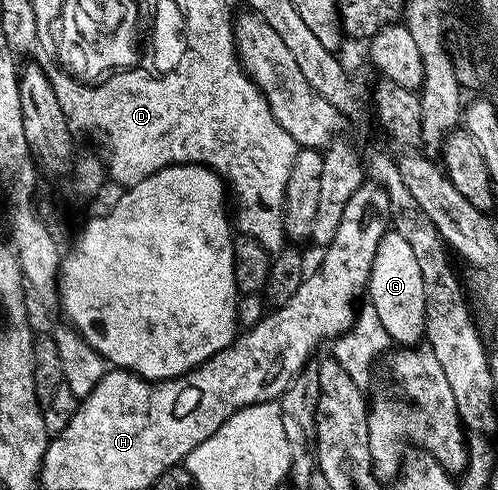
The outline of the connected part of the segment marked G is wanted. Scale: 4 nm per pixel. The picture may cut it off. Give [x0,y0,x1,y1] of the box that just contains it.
[368,231,426,346]

